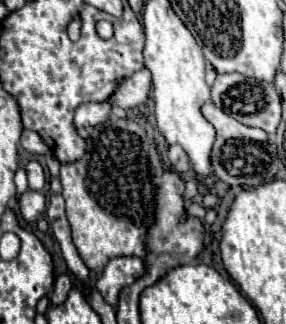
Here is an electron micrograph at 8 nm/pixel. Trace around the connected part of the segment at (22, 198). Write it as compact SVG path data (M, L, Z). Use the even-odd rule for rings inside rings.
M29 189L23 195L19 195L19 213L27 223L39 221L45 215L45 209L47 209L47 201L43 193Z

